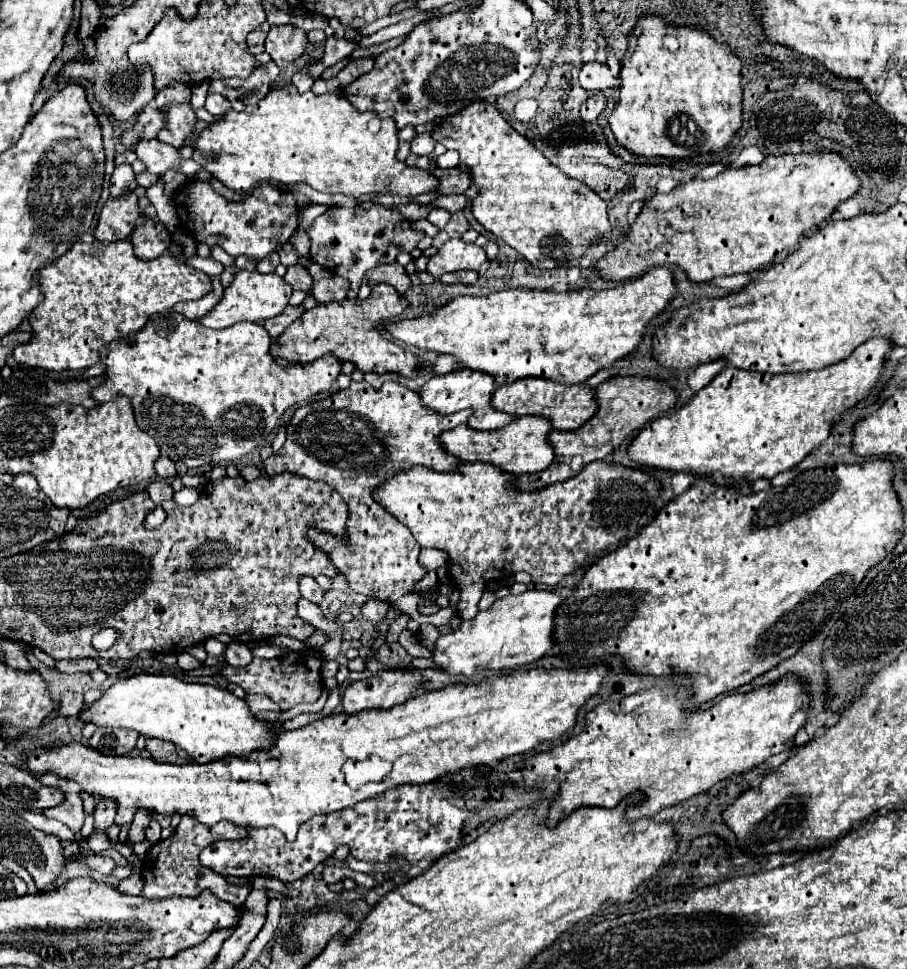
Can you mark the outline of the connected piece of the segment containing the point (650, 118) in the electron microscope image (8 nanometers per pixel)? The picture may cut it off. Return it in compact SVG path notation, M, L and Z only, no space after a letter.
M647 16L645 20L641 18L629 38L629 50L621 66L621 96L609 118L617 144L631 154L645 158L661 156L673 160L691 160L721 154L743 122L743 92L739 74L741 60L729 50L727 44L715 42L707 32L689 28L677 30L667 22L661 22L657 16Z

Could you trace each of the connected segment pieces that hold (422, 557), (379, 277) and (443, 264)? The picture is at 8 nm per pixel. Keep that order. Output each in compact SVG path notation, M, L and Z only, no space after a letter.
M425 548L425 550L419 552L419 562L429 572L445 566L447 560L449 560L449 556L445 552L441 552L441 550L435 550L435 548Z
M393 262L393 264L377 266L377 268L373 268L373 270L369 270L365 274L365 280L363 280L361 288L359 288L359 298L367 298L371 288L375 284L381 284L381 282L391 284L399 294L405 294L411 288L411 280L409 280L405 268L401 264L397 264L397 262Z
M449 240L441 246L441 250L429 258L427 274L439 280L447 272L457 270L479 270L479 266L487 262L487 254L477 244L465 244L463 240Z

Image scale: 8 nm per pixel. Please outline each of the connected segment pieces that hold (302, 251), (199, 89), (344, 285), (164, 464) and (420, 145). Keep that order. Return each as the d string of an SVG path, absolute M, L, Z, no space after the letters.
M299 230L290 238L290 243L295 246L300 257L307 256L310 252L310 240L305 231Z
M205 80L199 83L198 86L193 86L196 87L193 89L193 95L191 100L191 105L193 106L193 109L198 109L201 106L204 106L209 90L209 85L207 84L210 83L211 83L210 80Z
M327 276L321 280L313 280L311 290L307 292L313 296L317 302L333 302L333 300L343 300L347 296L349 282L339 276Z
M157 458L157 462L155 462L155 472L157 472L157 478L161 478L161 480L169 480L169 478L177 476L175 464L173 464L169 458Z
M429 132L415 136L411 142L411 152L419 154L419 156L429 156L433 152L433 148L435 148L435 142L433 142Z

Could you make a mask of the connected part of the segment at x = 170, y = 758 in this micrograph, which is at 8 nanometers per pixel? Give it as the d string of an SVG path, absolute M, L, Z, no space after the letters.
M149 738L145 742L145 748L153 756L153 760L157 760L157 762L177 762L177 750L169 742L161 742L161 740Z

